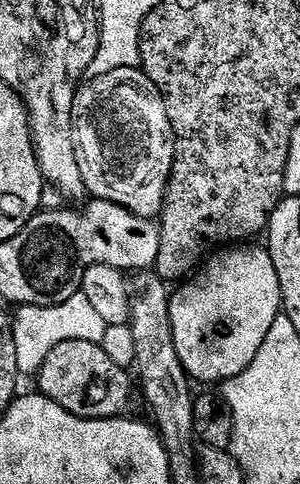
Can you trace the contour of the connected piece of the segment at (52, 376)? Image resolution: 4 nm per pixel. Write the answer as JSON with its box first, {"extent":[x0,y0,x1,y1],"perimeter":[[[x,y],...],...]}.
{"extent":[37,340,136,420],"perimeter":[[[84,340],[57,342],[37,373],[38,391],[49,397],[61,410],[69,410],[77,418],[86,420],[113,420],[124,415],[131,404],[131,395],[136,395],[130,371],[117,362],[112,362],[105,354],[102,343],[94,344]]]}

